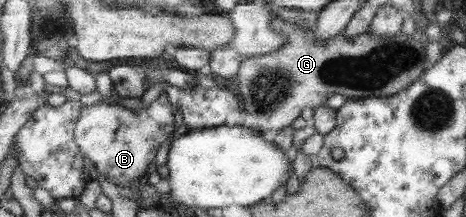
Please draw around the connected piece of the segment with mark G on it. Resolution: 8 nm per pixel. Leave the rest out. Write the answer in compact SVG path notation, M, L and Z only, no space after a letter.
M281 18L269 20L274 32L284 36L284 42L277 48L259 56L247 56L239 62L233 86L239 89L244 112L255 117L260 133L270 136L281 128L289 127L303 108L322 106L332 94L342 94L346 99L365 99L369 97L391 96L409 84L415 83L425 72L425 46L417 37L409 37L401 32L389 36L374 36L369 32L353 37L343 37L342 32L325 43L315 40L312 31L305 27L285 22Z

